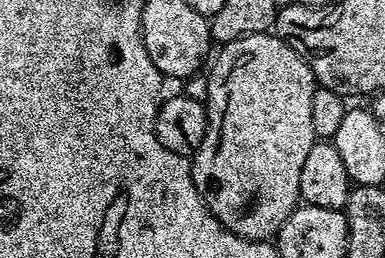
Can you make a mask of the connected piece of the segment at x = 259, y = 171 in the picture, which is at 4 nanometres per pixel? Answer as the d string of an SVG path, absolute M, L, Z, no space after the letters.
M271 32L239 37L227 42L221 49L224 50L217 55L216 62L214 62L215 57L211 62L211 65L213 64L212 70L210 70L210 65L206 73L208 78L208 100L206 102L208 126L206 127L206 135L202 139L198 151L193 153L190 158L194 187L198 191L198 195L206 203L206 207L214 215L214 219L218 219L218 223L222 223L222 227L226 227L234 235L241 237L241 239L268 241L275 238L276 232L282 227L282 223L286 223L286 219L301 204L298 179L302 176L302 167L306 160L306 154L309 153L310 147L318 140L314 135L314 123L310 120L314 91L318 88L316 77L310 71L307 63L287 43Z

